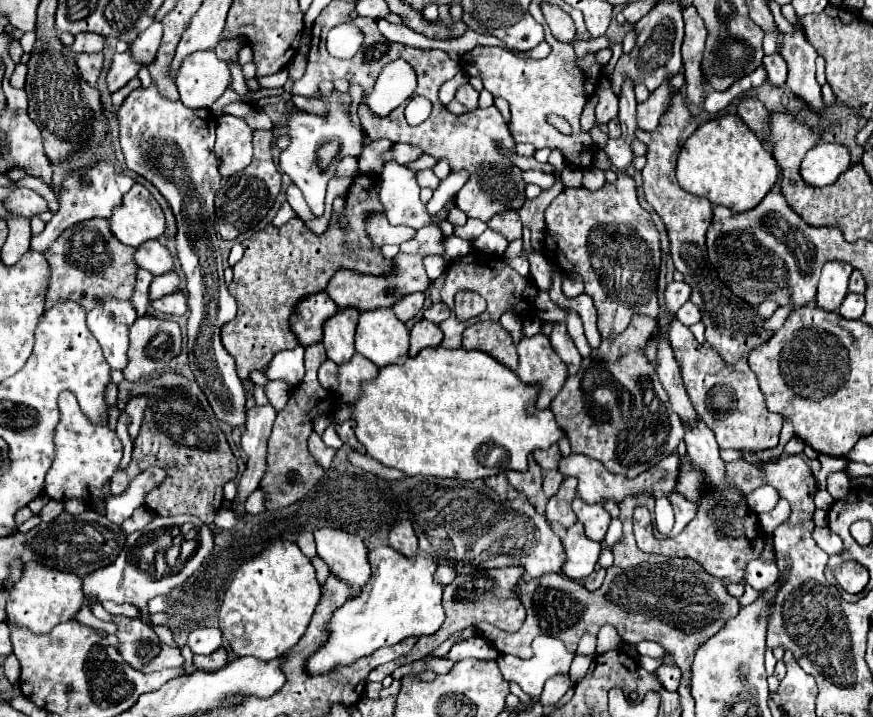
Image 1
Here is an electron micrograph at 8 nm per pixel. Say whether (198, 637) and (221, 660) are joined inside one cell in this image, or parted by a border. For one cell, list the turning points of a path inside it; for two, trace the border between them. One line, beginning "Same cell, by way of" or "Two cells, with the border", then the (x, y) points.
Two cells, with the border (195, 655), (209, 655), (215, 652), (215, 650), (218, 650), (220, 647), (222, 647)

